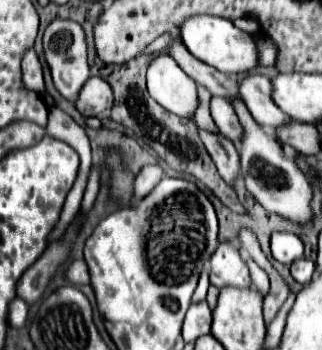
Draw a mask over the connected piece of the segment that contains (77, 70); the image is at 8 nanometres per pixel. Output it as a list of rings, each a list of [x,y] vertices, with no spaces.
[[[56,19],[46,27],[42,45],[44,45],[44,57],[50,67],[54,87],[60,91],[60,95],[64,95],[64,99],[74,103],[76,95],[80,93],[80,87],[90,77],[90,69],[86,63],[88,45],[86,45],[86,33],[84,33],[82,25],[76,21],[70,21],[70,19]]]

